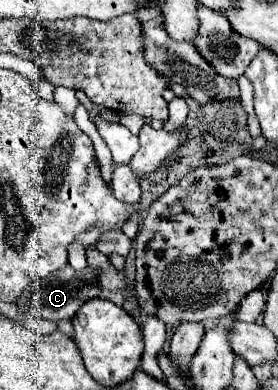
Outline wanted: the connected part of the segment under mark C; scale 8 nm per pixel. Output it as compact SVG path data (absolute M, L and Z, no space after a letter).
M66 264L48 278L42 278L40 282L32 282L32 286L28 286L24 294L20 294L16 306L20 308L20 312L30 312L38 318L60 322L60 320L72 320L76 316L76 310L84 302L98 298L98 294L100 294L100 284L96 282L96 272L92 270L92 266L86 266L82 272L76 272L70 264Z

